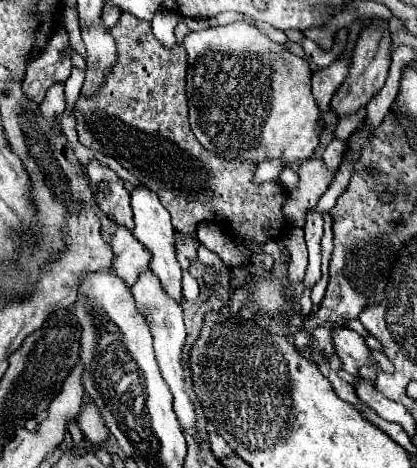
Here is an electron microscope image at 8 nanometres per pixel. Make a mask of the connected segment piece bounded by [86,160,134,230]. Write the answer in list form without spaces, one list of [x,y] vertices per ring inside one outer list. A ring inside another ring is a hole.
[[[90,160],[90,164],[86,166],[86,176],[98,208],[118,226],[126,226],[128,230],[132,230],[134,222],[130,194],[124,188],[124,182],[116,176],[116,172],[96,160]]]

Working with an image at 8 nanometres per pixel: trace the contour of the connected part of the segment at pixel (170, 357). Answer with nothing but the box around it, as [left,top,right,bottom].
[132,268,198,436]

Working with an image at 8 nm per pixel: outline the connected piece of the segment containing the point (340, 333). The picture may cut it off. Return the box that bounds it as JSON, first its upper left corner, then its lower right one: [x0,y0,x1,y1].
[334,328,376,374]

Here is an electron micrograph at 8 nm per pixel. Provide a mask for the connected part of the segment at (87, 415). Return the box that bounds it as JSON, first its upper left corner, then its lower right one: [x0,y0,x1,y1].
[78,402,108,444]

